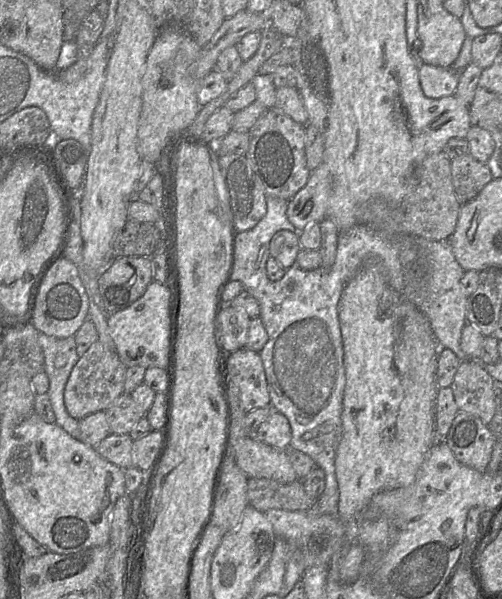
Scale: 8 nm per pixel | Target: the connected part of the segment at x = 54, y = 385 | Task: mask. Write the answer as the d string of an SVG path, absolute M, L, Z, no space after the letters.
M39 332L38 342L44 354L44 372L49 378L49 395L56 424L79 439L79 420L69 415L64 404L64 389L72 369L79 360L74 336L64 339Z

